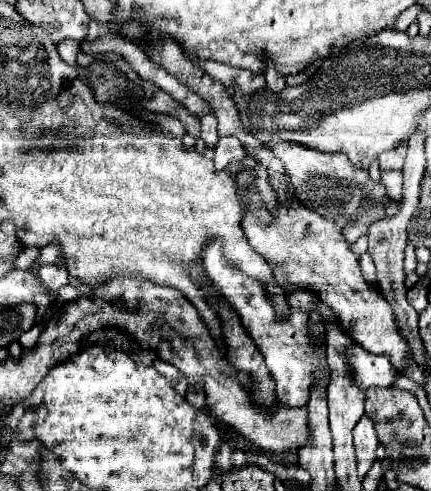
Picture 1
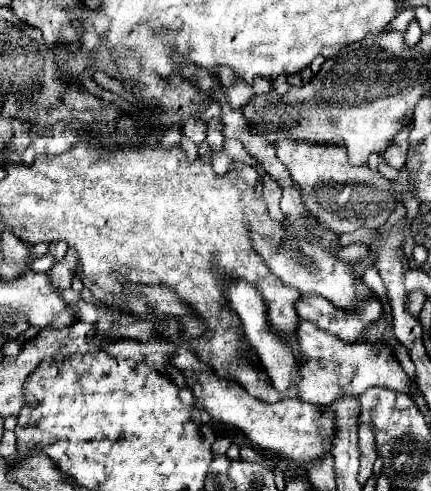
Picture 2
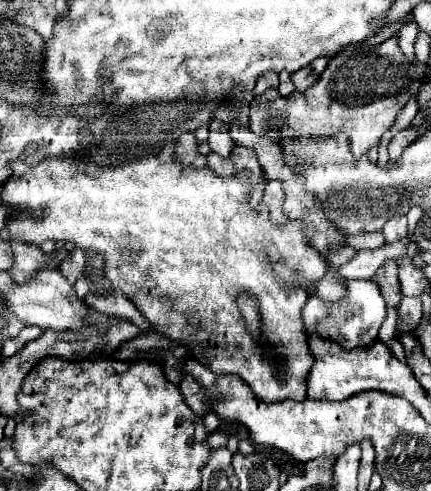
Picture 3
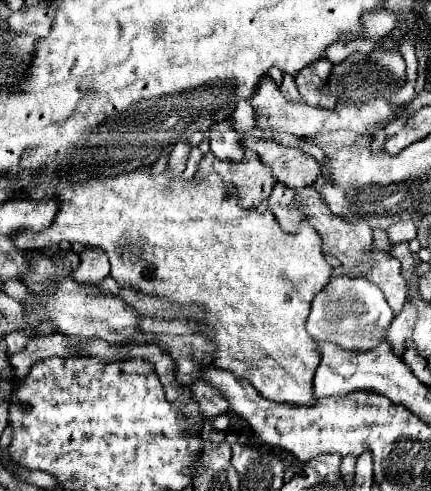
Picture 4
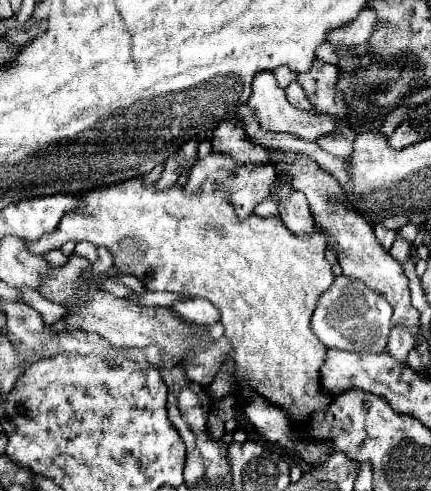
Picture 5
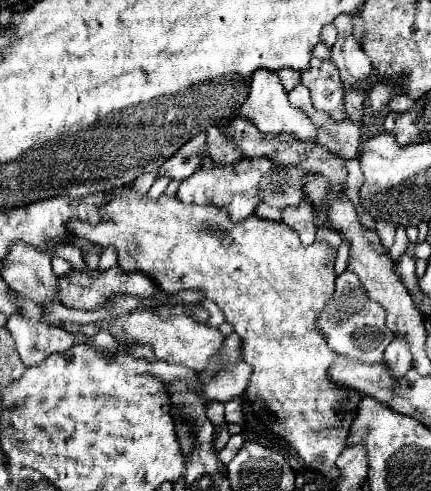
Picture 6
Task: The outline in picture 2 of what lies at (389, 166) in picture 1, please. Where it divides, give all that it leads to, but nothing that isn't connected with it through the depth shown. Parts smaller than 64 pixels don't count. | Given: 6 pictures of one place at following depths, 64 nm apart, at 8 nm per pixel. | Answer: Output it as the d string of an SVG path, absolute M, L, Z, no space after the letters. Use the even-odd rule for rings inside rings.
M400 132L400 136L396 136L392 148L388 148L384 152L384 158L392 168L400 170L406 164L406 152L408 152L408 132Z

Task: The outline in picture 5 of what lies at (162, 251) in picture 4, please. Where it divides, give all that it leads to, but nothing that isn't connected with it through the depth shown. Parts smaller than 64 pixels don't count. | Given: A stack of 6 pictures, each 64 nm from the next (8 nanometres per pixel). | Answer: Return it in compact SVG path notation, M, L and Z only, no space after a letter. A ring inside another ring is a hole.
M138 176L110 186L88 188L72 196L82 204L74 212L64 214L54 232L44 234L36 242L26 242L26 248L32 254L44 254L60 248L68 240L88 240L94 246L108 248L114 258L116 272L120 276L136 276L144 284L144 290L174 292L184 298L206 298L220 310L224 336L232 344L226 364L236 368L236 376L244 392L252 388L268 402L288 408L292 416L308 416L308 412L316 412L328 404L330 396L320 392L318 380L326 348L310 330L310 316L316 308L316 300L334 280L332 266L324 258L326 236L322 232L312 232L312 236L306 238L292 236L292 232L288 232L276 216L260 218L252 214L240 220L230 202L230 192L224 186L216 186L210 192L198 190L188 194L184 186L158 190L156 184L146 184L142 176Z

